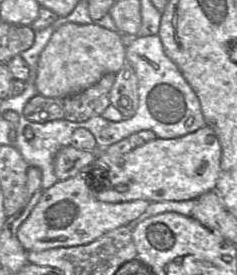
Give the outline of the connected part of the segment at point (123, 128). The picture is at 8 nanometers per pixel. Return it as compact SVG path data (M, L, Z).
M158 34L133 40L126 47L126 61L130 63L138 79L139 105L135 115L113 122L97 114L79 126L93 134L99 149L105 149L142 130L151 130L158 138L173 139L207 125L198 96L177 65L165 54Z

